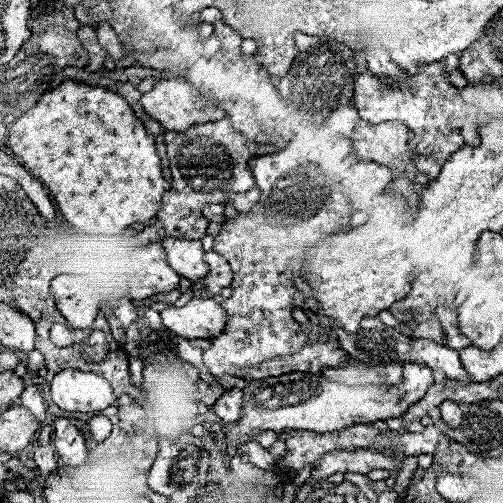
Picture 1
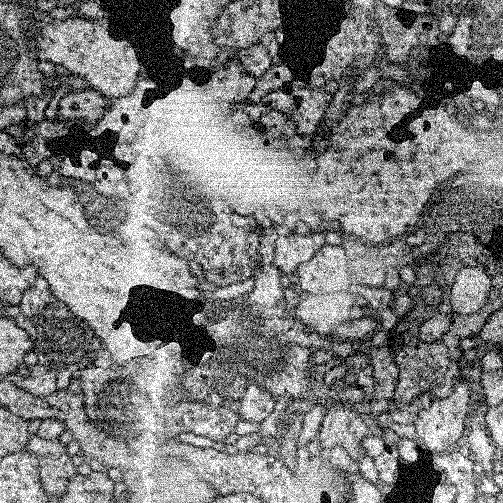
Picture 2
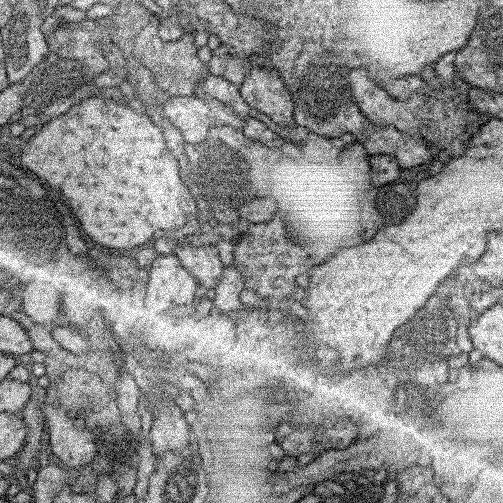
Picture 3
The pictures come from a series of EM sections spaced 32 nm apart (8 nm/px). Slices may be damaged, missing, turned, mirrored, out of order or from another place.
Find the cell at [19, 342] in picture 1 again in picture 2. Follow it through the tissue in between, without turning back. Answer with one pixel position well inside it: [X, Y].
[502, 326]

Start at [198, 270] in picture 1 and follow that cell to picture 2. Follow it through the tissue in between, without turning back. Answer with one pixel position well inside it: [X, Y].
[291, 251]

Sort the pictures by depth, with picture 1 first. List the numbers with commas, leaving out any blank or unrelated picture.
1, 3, 2

